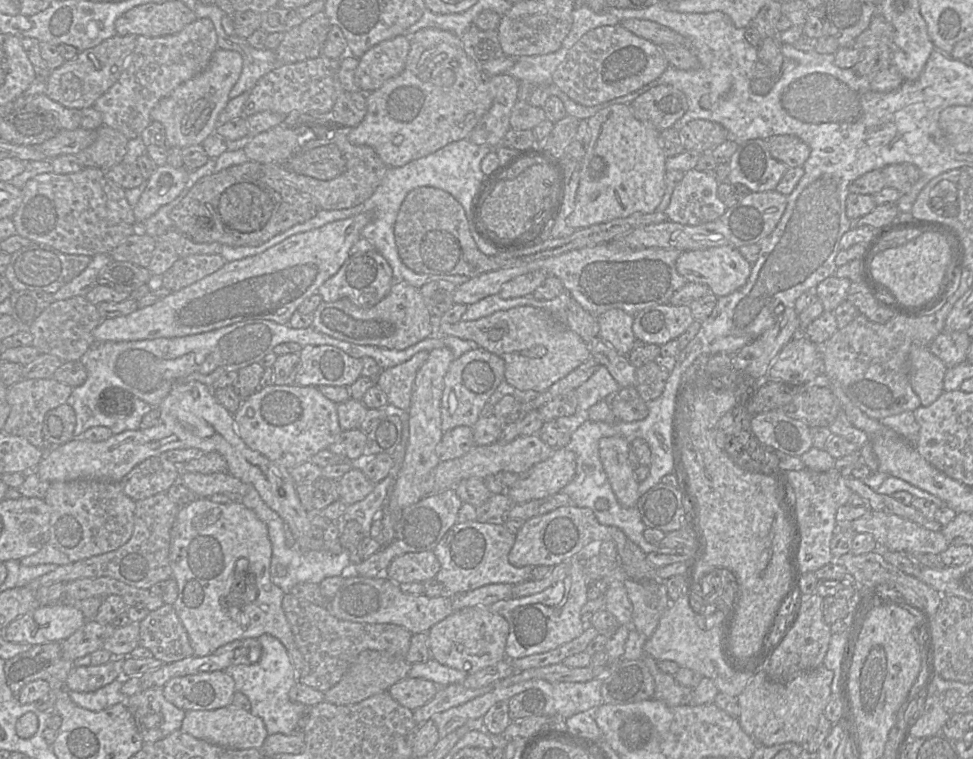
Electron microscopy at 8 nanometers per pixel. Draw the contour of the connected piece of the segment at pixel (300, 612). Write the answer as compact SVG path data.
M291 593L284 595L282 608L304 659L298 681L323 693L341 680L362 651L375 650L404 658L410 648L412 634L402 626L341 620L332 615L326 606L315 605Z

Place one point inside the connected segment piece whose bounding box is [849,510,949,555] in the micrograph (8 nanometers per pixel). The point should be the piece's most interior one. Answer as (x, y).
(891, 532)

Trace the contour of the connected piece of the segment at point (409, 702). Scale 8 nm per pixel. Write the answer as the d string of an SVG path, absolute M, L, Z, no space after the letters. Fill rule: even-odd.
M406 677L393 684L388 693L400 705L414 711L431 701L438 689L432 681Z

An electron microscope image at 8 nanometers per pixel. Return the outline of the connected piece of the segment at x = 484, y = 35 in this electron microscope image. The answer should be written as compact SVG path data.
M473 23L460 40L465 53L475 62L486 62L504 55L497 30L481 30Z

